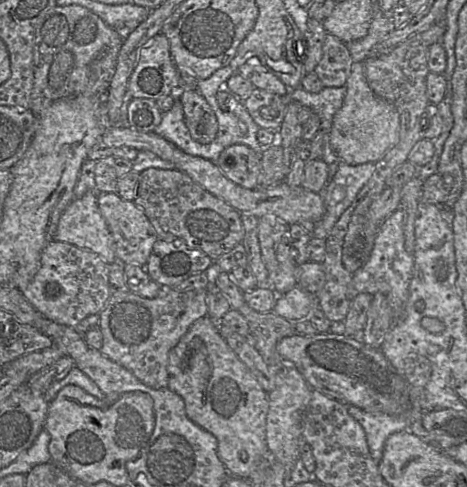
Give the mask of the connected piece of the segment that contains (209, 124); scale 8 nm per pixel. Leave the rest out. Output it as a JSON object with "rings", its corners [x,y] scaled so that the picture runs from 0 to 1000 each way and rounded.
{"rings":[[[379,185],[375,201],[383,201],[394,226],[396,255],[409,281],[430,294],[452,294],[467,271],[460,232],[424,185]]]}

